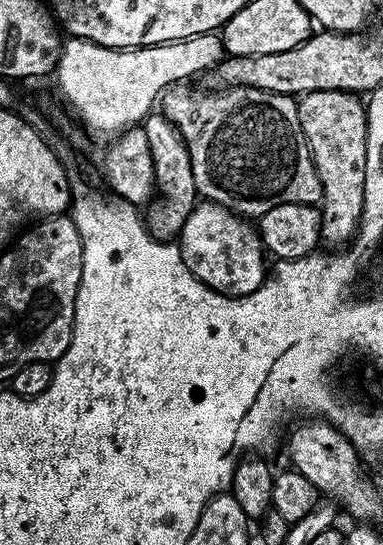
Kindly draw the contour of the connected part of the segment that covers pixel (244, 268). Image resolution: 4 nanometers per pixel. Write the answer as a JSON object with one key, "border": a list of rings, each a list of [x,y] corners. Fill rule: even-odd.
{"border":[[[196,202],[181,229],[177,246],[185,265],[207,287],[222,295],[248,295],[263,284],[265,248],[259,232],[246,218],[216,203]]]}

